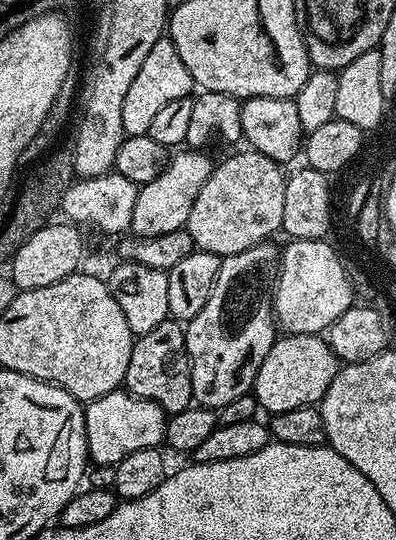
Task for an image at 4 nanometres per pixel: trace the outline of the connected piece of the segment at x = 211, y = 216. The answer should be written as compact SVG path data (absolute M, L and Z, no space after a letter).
M253 149L245 150L226 158L213 168L209 179L202 185L198 198L190 209L185 228L191 236L193 246L199 252L217 254L223 259L230 254L238 254L239 251L246 251L252 246L263 244L271 238L268 236L281 230L287 181L285 173L281 171L283 168L279 162L262 155L261 152Z

